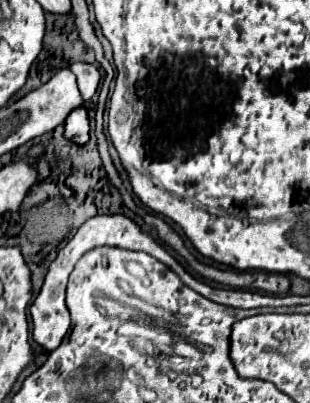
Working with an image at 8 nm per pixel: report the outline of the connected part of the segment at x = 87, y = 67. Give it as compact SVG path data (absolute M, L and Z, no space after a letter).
M76 62L76 64L70 66L70 70L78 78L78 86L80 86L84 102L88 102L96 94L96 88L98 88L98 82L100 82L98 68L92 66L92 64L86 64L86 62Z

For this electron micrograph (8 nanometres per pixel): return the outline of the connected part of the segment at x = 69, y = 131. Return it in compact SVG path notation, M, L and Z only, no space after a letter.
M78 106L76 110L72 110L72 114L68 114L64 122L64 136L82 146L88 142L88 130L90 130L88 112L84 106Z

